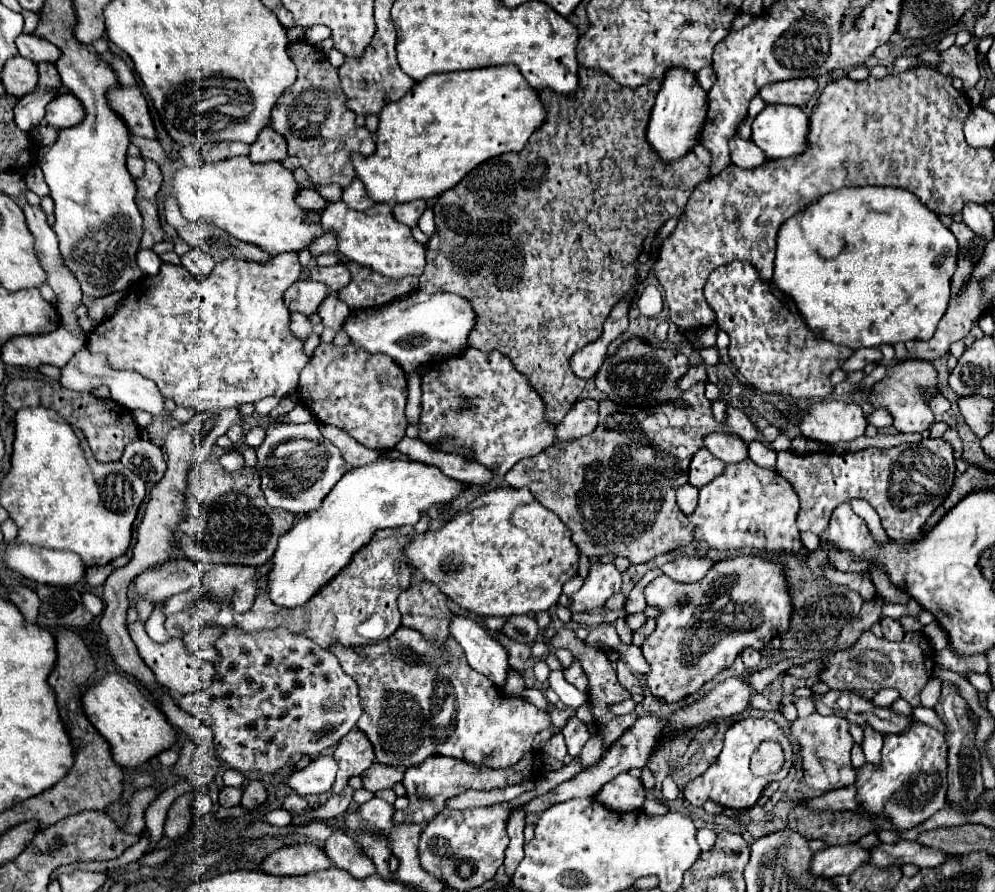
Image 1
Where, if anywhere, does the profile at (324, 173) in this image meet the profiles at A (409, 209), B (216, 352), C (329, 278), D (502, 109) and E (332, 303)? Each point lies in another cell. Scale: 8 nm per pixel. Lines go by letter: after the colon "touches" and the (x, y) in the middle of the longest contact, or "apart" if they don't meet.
A: apart
B: apart
C: apart
D: touches (362, 155)
E: apart

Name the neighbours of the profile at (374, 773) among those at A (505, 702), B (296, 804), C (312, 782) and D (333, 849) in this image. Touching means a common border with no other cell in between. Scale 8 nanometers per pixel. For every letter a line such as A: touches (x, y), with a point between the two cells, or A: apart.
A: touches (389, 765)
B: apart
C: apart
D: apart

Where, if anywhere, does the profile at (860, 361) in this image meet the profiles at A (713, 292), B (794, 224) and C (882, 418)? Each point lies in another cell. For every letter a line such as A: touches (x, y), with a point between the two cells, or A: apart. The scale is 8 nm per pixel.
A: touches (846, 359)
B: touches (866, 348)
C: apart

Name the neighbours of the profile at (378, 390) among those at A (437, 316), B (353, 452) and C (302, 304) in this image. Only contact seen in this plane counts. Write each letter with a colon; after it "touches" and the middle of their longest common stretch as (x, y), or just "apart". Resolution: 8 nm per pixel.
A: touches (379, 353)
B: touches (351, 437)
C: apart

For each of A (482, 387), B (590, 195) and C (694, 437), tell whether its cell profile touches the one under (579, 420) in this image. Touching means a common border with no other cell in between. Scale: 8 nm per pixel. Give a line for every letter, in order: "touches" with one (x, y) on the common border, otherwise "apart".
A: touches (556, 432)
B: touches (569, 409)
C: touches (587, 433)

